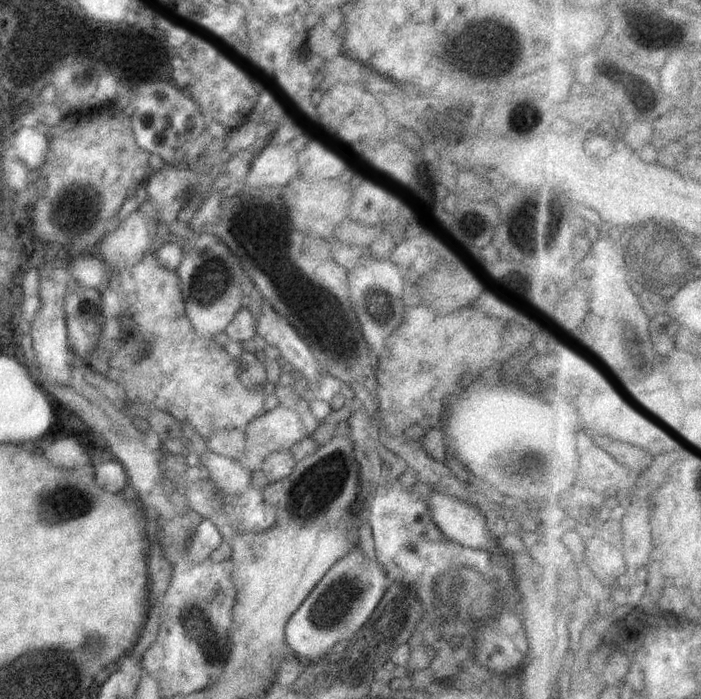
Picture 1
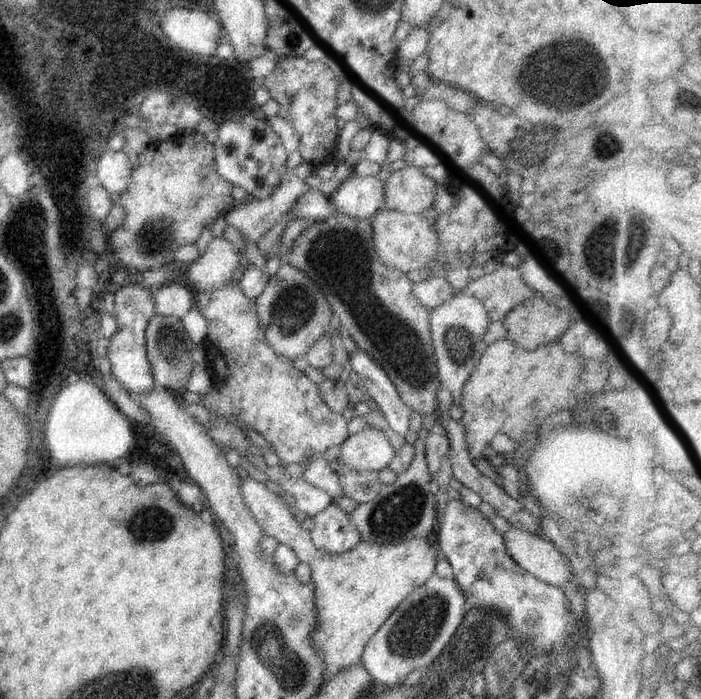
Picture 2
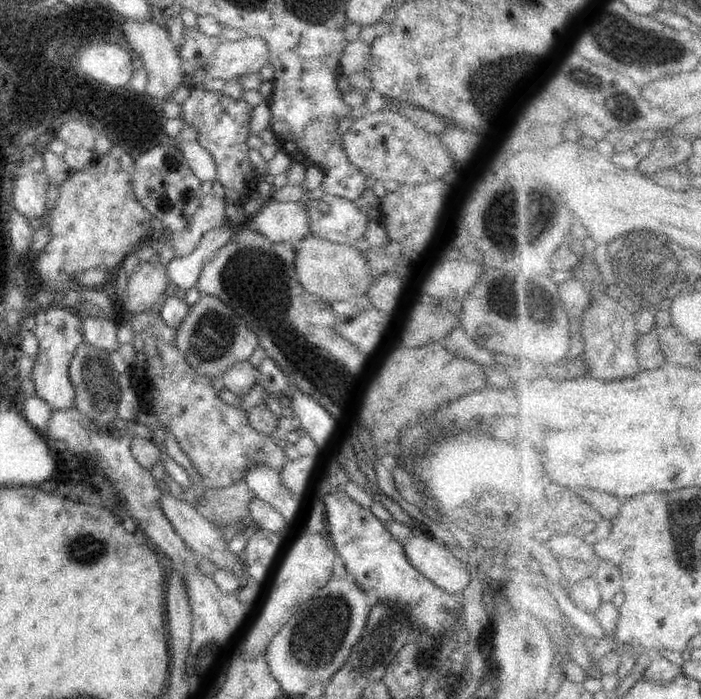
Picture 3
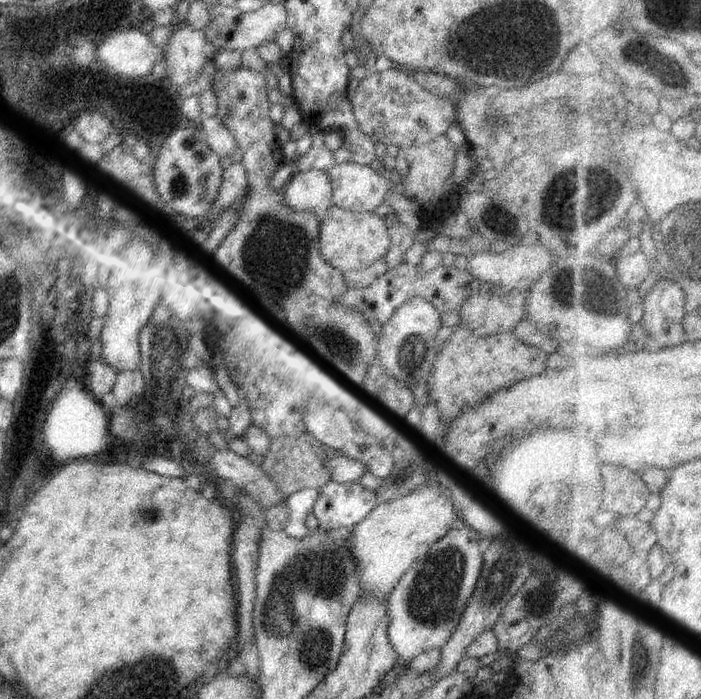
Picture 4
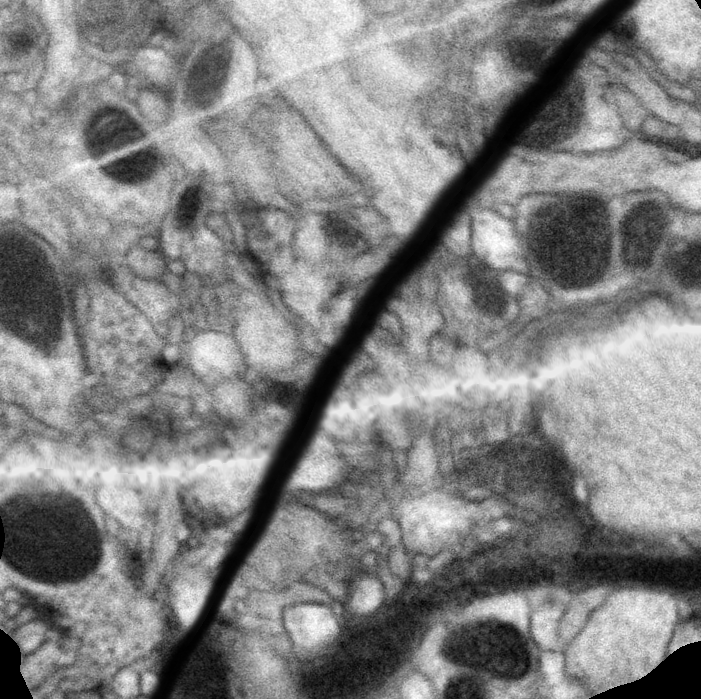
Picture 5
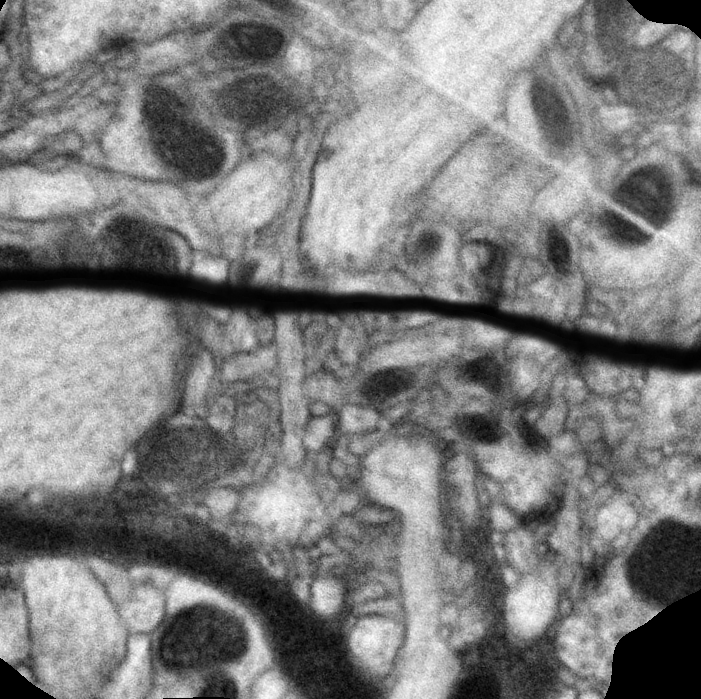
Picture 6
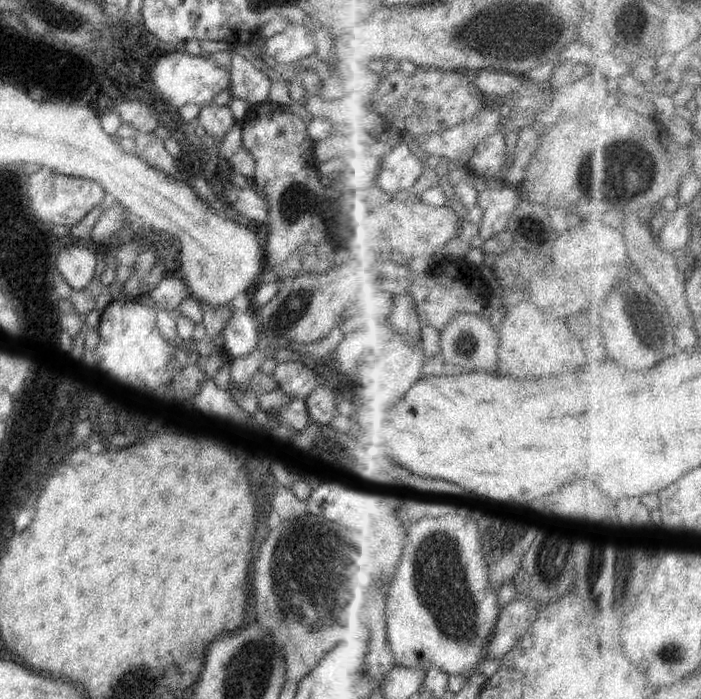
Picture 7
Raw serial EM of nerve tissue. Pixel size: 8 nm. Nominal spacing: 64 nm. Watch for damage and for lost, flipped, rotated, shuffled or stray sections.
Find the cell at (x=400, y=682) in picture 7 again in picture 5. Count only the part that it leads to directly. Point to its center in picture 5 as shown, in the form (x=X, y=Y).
(x=631, y=110)

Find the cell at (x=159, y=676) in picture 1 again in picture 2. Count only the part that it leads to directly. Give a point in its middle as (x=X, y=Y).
(x=277, y=669)

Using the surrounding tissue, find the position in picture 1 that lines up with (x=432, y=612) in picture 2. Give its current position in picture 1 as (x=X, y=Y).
(x=355, y=585)

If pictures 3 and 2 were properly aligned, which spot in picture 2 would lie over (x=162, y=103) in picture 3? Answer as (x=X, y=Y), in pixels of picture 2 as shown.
(x=253, y=75)

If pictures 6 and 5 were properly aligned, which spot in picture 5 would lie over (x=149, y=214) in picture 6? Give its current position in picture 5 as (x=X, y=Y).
(x=563, y=183)

